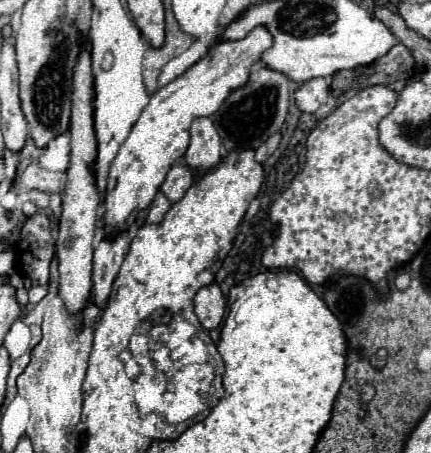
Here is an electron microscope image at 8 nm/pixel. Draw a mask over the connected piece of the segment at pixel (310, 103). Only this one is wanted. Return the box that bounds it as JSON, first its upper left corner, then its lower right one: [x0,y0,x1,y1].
[293,77,331,113]

